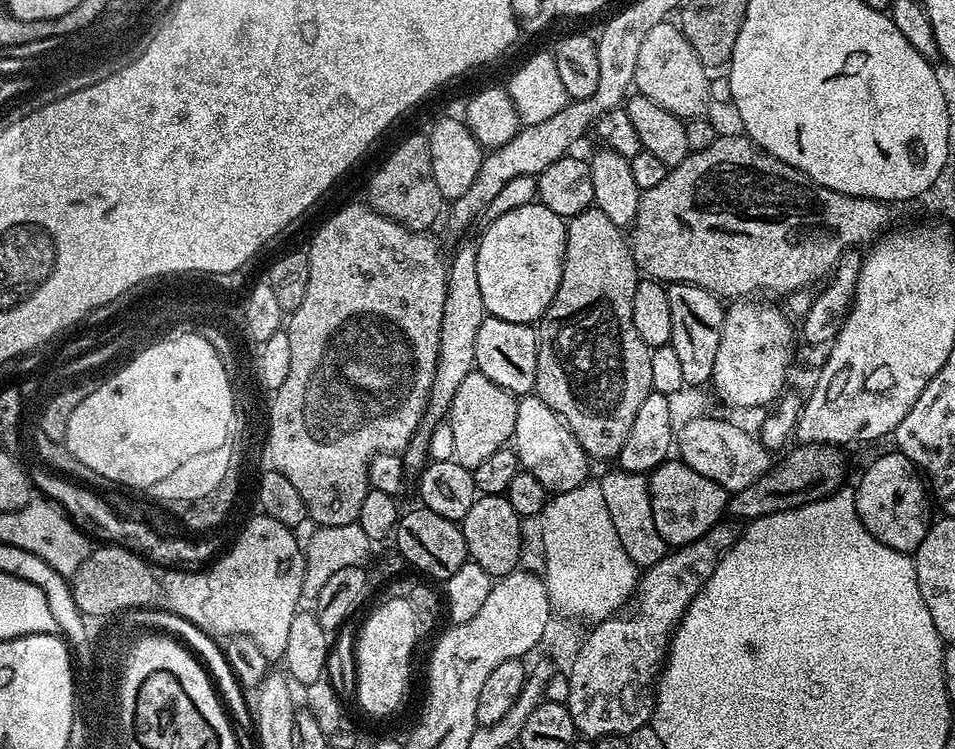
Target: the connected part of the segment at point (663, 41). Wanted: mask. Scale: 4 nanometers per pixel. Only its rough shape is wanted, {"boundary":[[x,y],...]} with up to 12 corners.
{"boundary":[[675,23],[638,50],[634,88],[681,118],[703,117],[710,72]]}

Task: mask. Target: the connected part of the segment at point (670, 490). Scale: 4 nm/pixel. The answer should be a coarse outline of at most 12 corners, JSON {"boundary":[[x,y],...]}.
{"boundary":[[669,458],[647,477],[668,546],[721,523],[730,494]]}

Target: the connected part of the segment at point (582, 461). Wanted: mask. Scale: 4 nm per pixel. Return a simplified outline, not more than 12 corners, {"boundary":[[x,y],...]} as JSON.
{"boundary":[[538,395],[517,399],[511,443],[550,494],[589,479],[590,457]]}

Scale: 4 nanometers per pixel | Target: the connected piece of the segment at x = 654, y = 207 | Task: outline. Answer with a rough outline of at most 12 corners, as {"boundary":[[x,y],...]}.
{"boundary":[[747,135],[641,192],[645,277],[788,296],[893,227]]}

